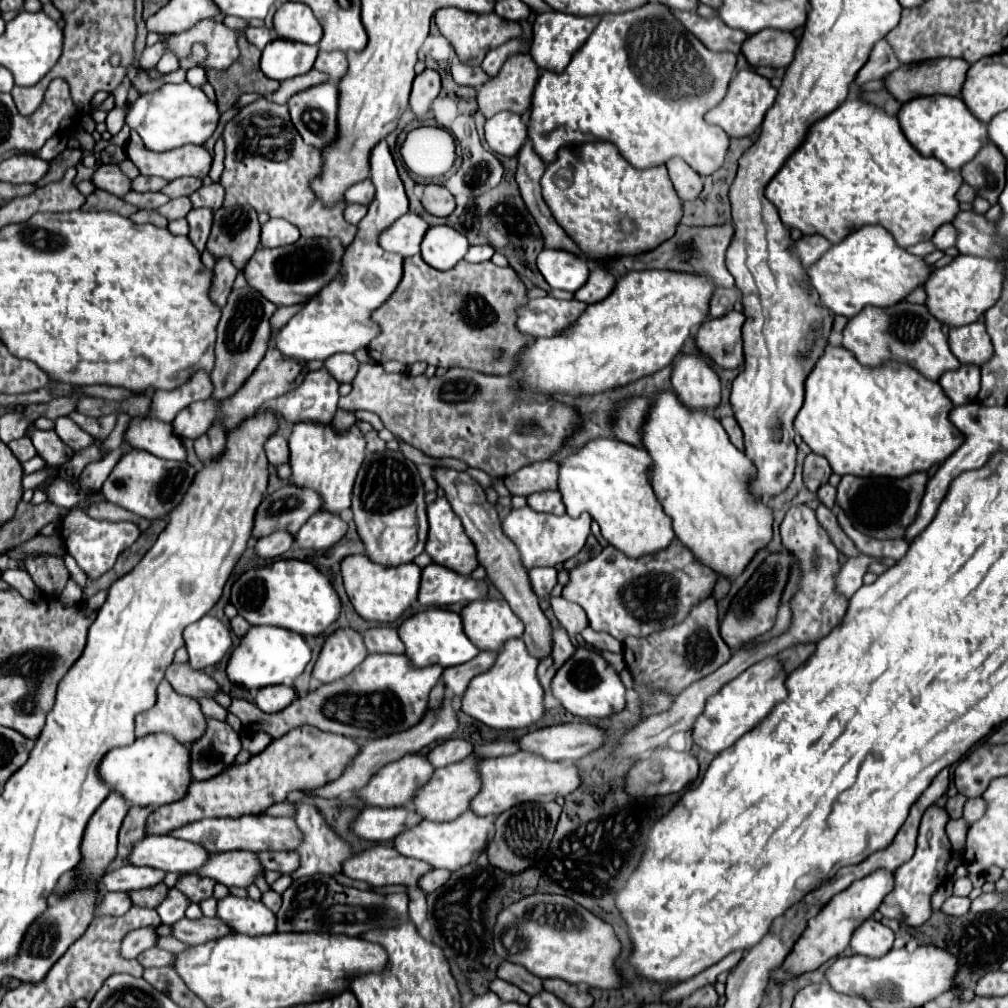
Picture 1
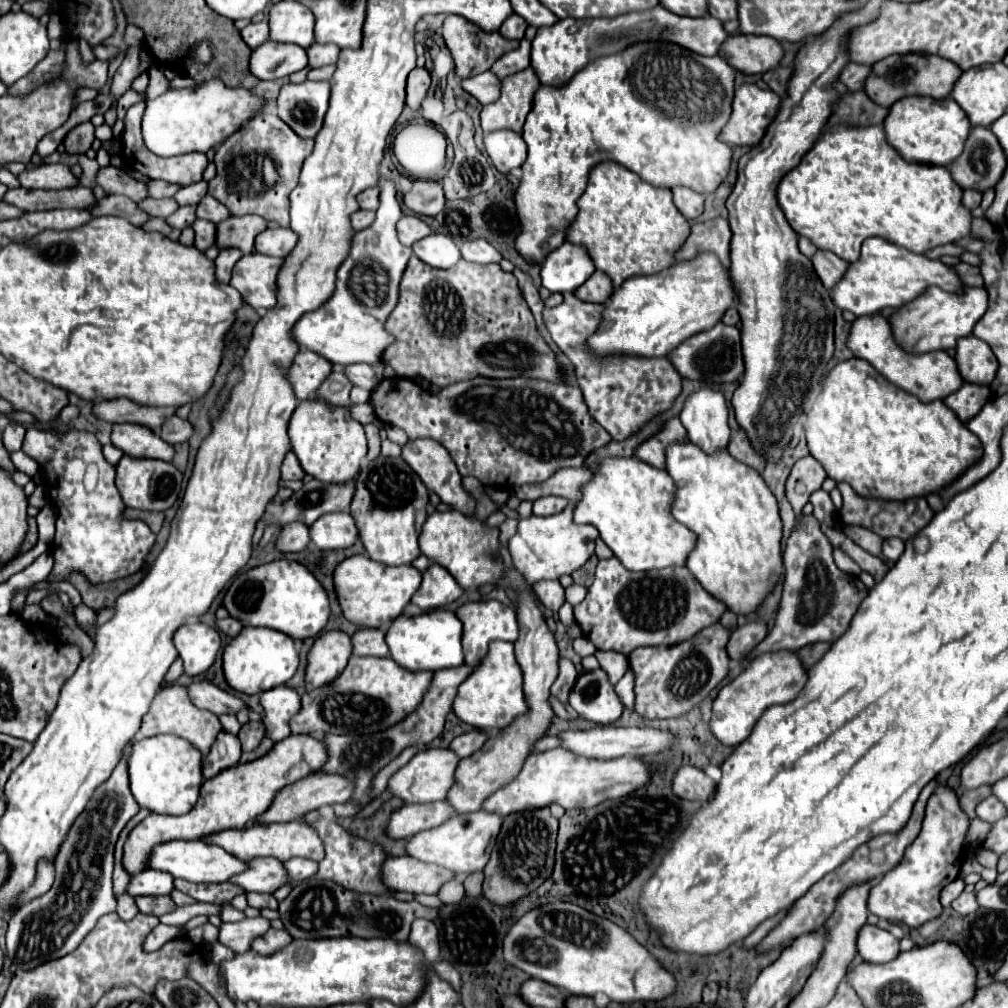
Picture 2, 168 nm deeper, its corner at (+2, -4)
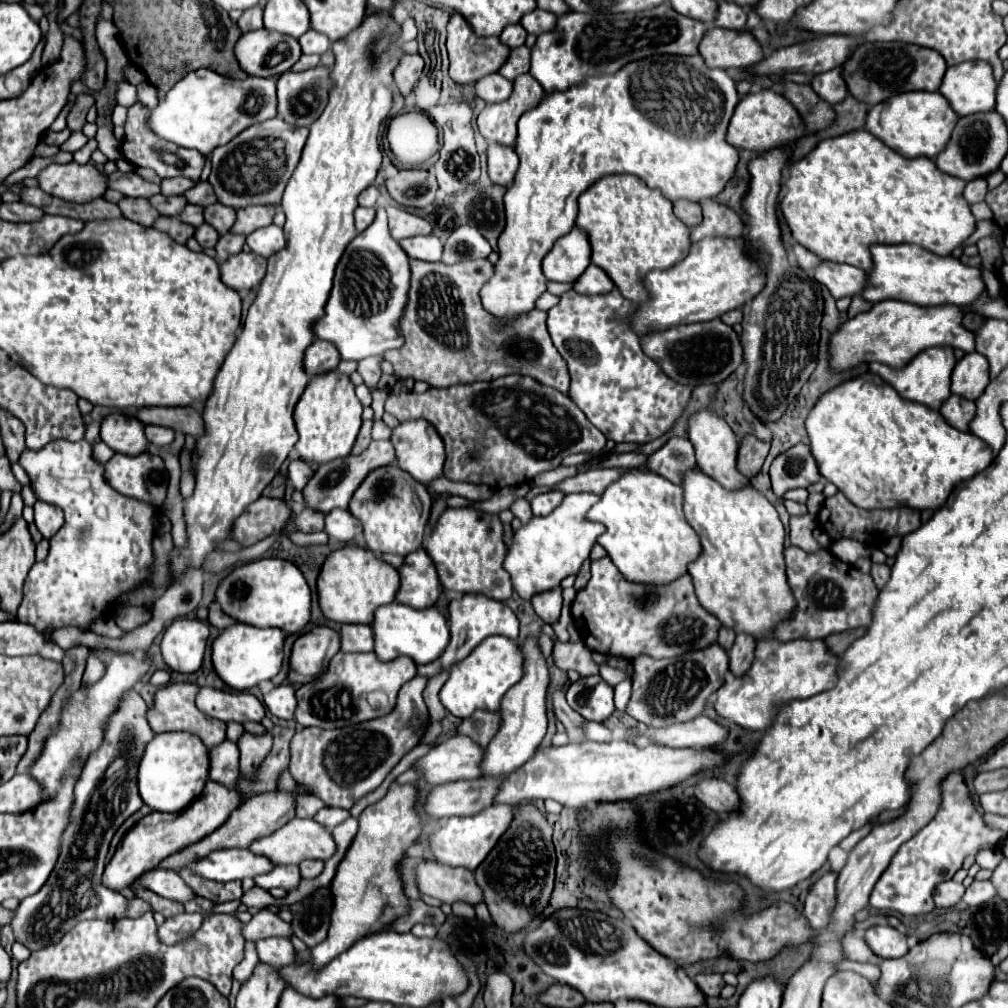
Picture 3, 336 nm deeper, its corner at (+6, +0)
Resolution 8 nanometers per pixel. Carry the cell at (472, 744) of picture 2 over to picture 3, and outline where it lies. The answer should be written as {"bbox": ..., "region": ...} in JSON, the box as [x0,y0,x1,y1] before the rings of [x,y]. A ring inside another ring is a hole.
{"bbox":[458,710,500,748],"region":[[[476,710],[472,718],[462,720],[462,724],[458,726],[458,732],[470,736],[474,742],[486,748],[498,728],[500,728],[500,712],[488,714],[488,710]]]}

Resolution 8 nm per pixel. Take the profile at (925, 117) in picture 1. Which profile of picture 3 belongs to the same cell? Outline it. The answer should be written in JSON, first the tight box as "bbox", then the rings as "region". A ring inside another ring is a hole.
{"bbox":[864,92,958,158],"region":[[[904,92],[872,106],[864,128],[902,156],[934,158],[948,144],[956,120],[958,116],[940,92]]]}

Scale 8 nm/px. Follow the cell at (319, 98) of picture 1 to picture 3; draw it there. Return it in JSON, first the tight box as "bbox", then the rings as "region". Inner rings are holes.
{"bbox":[278,64,330,126],"region":[[[318,64],[316,68],[304,72],[288,70],[286,74],[282,74],[278,78],[278,116],[294,126],[310,126],[326,106],[328,90],[322,84],[328,82],[328,76],[330,76],[330,68],[324,64]]]}

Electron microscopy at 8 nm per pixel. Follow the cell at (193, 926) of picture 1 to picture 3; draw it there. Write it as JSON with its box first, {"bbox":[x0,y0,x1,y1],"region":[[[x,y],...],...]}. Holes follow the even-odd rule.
{"bbox":[242,908,292,942],"region":[[[260,908],[260,912],[244,926],[242,932],[244,932],[246,940],[254,940],[254,942],[268,938],[268,936],[292,938],[292,926],[268,908]]]}

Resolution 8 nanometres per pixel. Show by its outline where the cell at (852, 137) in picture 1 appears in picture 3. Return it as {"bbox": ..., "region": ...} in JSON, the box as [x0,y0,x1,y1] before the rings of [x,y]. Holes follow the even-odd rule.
{"bbox":[782,130,976,272],"region":[[[866,130],[848,132],[822,140],[808,156],[788,168],[786,194],[782,198],[782,216],[792,230],[792,238],[814,252],[820,260],[852,264],[864,272],[872,270],[872,244],[918,244],[934,254],[948,256],[976,230],[976,218],[970,212],[962,192],[966,182],[948,176],[926,158],[906,158],[890,150],[882,140]]]}

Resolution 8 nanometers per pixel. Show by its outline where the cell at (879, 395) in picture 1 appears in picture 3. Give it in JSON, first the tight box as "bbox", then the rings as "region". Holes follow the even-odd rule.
{"bbox":[806,372,994,510],"region":[[[870,372],[826,392],[810,410],[806,430],[820,474],[864,510],[902,506],[938,510],[954,484],[976,476],[994,460],[984,440],[952,428],[940,412],[904,400]]]}

